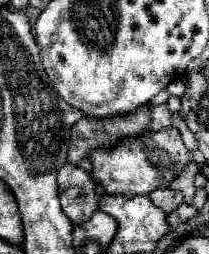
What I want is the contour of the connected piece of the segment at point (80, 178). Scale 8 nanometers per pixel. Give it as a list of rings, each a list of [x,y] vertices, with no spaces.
[[[65,164],[59,172],[59,198],[63,212],[73,222],[73,226],[85,224],[93,212],[97,212],[97,196],[95,184],[91,176],[77,166]]]

